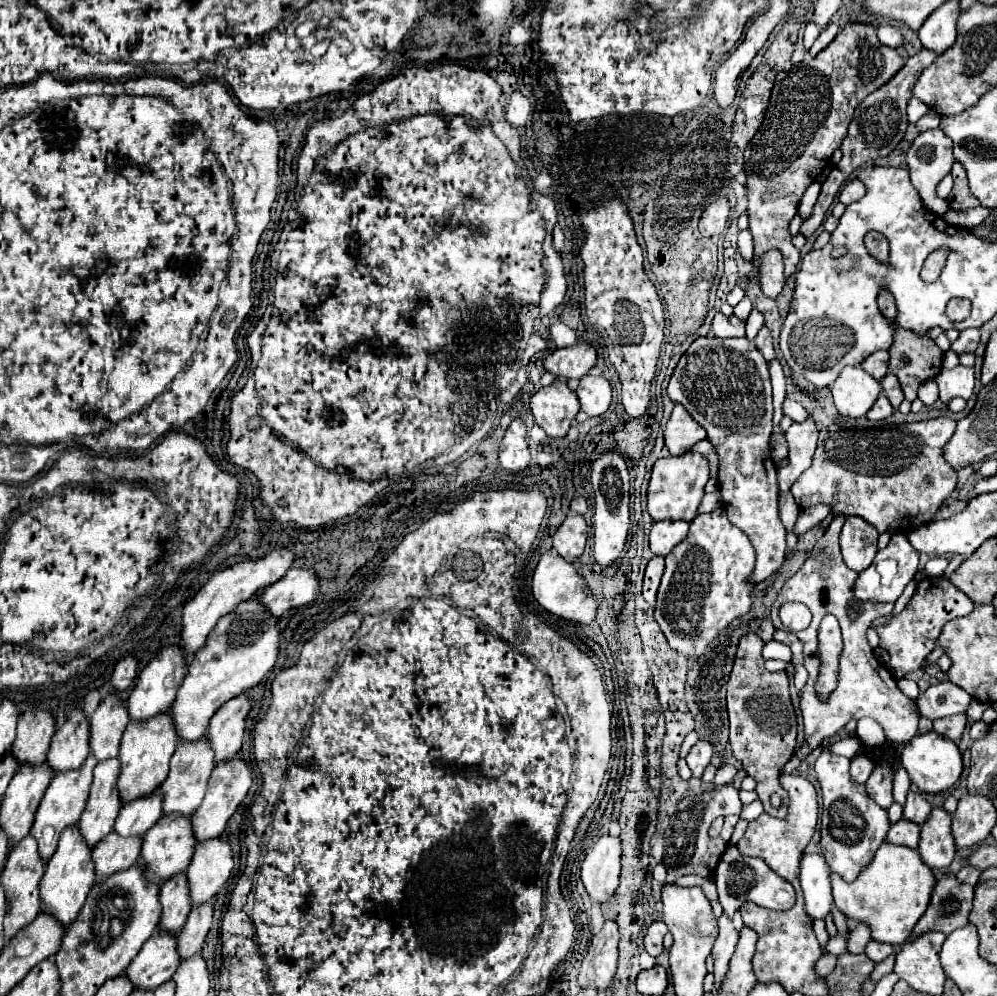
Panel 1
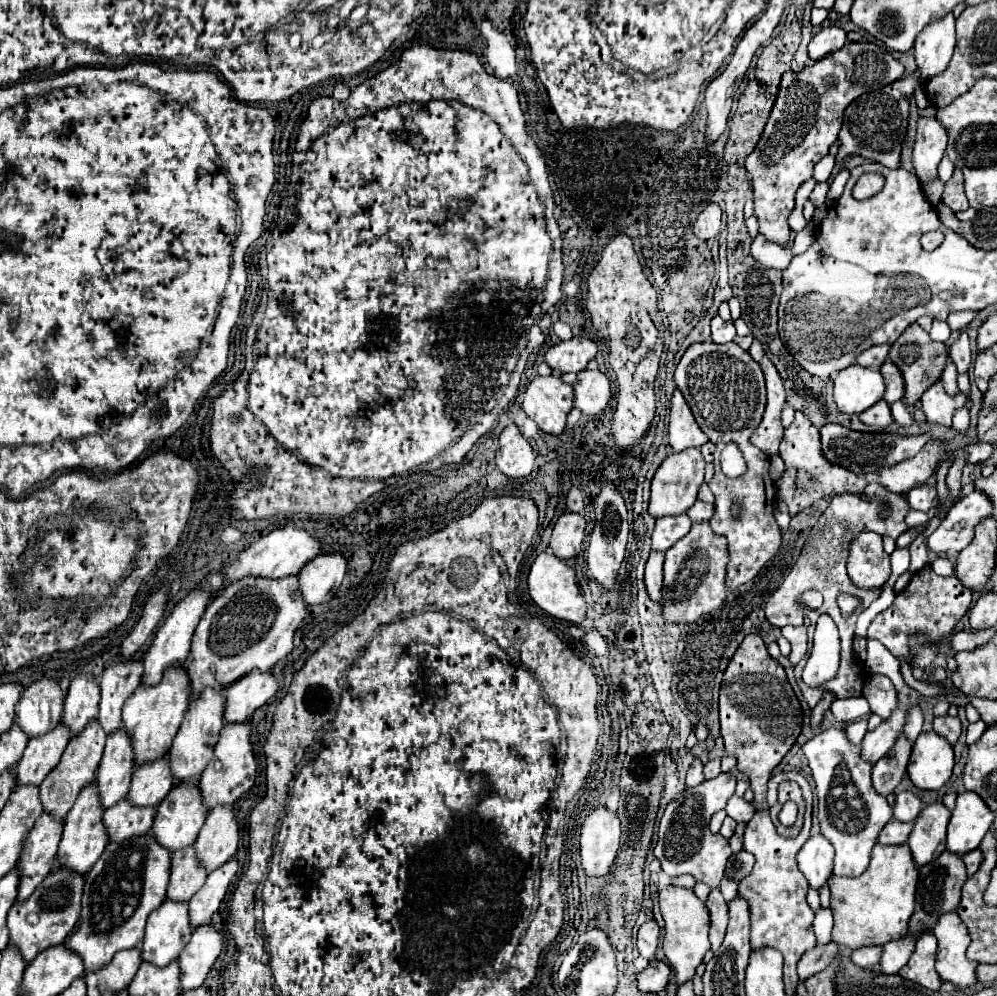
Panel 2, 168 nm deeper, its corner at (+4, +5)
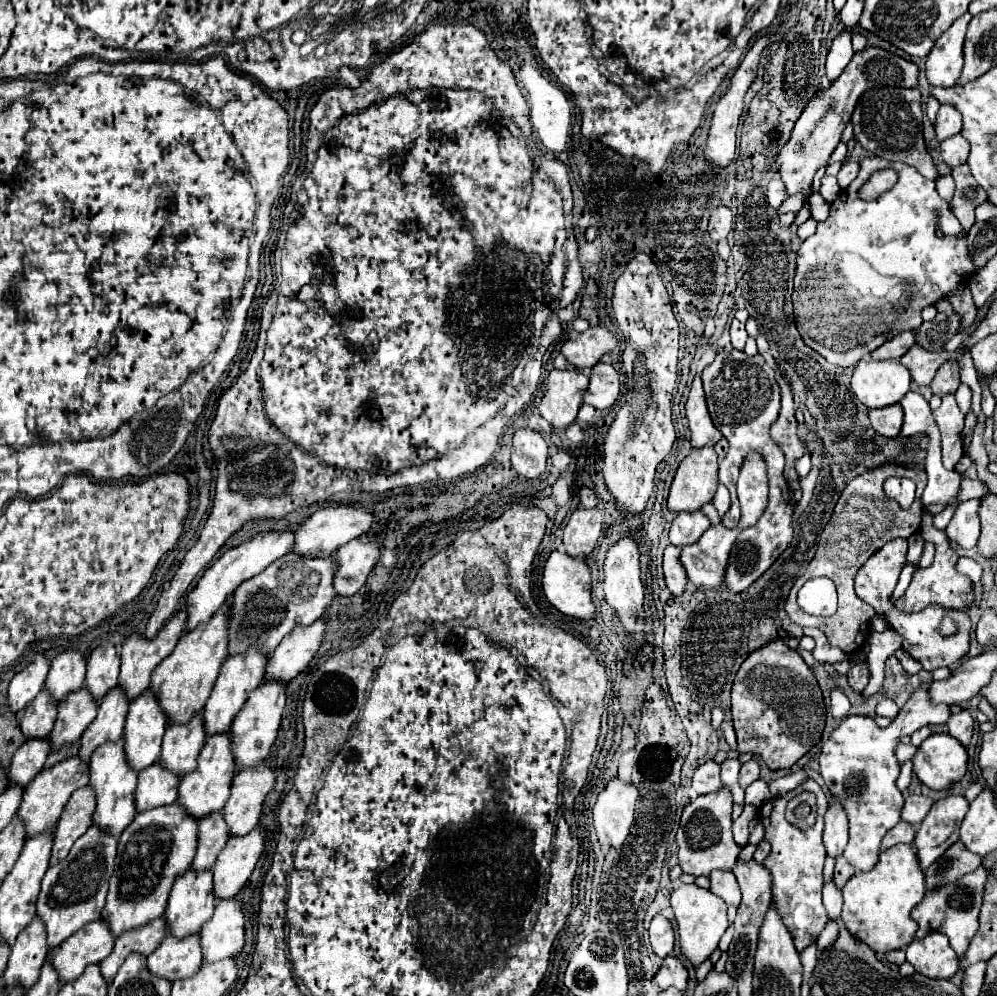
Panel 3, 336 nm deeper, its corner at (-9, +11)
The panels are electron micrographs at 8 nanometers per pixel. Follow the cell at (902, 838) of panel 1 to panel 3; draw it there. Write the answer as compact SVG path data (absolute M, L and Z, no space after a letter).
M899 822L895 828L891 828L885 838L883 838L883 844L881 848L891 848L895 844L911 844L915 838L915 826L913 824L907 824L907 822Z

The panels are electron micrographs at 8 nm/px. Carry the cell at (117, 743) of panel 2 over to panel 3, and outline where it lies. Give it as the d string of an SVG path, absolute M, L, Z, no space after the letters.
M149 690L129 704L123 740L125 758L131 770L141 772L159 758L165 728L167 718Z

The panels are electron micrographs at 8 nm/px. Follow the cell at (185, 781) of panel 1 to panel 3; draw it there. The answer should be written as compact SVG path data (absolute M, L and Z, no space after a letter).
M245 652L239 656L229 656L219 672L219 678L213 686L213 692L203 708L203 726L205 726L205 734L207 736L215 736L215 734L227 734L231 728L231 720L237 716L237 712L243 708L243 704L247 702L247 696L251 690L255 690L261 682L263 682L263 672L265 672L265 664L267 664L267 656L261 652Z

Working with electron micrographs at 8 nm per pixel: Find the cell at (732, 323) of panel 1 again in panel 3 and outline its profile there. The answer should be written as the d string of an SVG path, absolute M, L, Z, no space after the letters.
M733 318L733 320L731 320L731 326L729 326L729 334L731 334L731 344L733 344L733 348L743 350L745 340L747 340L745 324L743 324L743 322L739 322L737 318Z

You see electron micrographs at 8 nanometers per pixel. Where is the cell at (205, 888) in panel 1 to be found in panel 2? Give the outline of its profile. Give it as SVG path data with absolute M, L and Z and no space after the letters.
M216 806L214 810L210 810L194 842L194 848L204 868L212 872L236 854L238 840L240 828L232 806Z

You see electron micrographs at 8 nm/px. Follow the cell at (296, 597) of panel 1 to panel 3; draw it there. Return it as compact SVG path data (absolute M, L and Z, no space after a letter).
M355 538L341 548L335 550L331 556L337 564L333 588L341 596L353 596L367 580L367 574L379 560L379 546L375 542L363 542Z

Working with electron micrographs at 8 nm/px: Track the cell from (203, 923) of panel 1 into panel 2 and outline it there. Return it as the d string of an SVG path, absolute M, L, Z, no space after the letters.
M236 856L218 866L212 874L208 874L206 884L190 898L190 924L196 928L200 924L208 924L212 920L212 914L220 908L220 902L224 894L228 892L228 886L232 878L238 872L238 860Z

